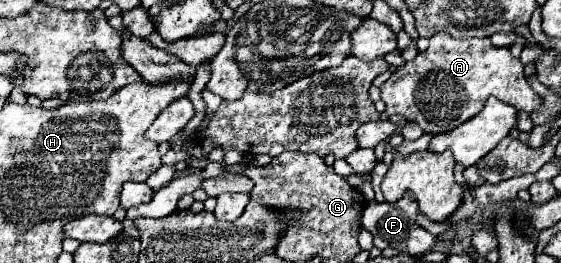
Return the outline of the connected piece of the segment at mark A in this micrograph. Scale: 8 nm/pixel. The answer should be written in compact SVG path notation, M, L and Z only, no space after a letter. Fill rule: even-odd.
M445 32L435 34L425 52L405 62L381 84L381 100L387 104L387 114L405 116L409 122L417 122L427 134L441 134L461 126L467 118L481 112L489 96L527 114L541 108L541 96L531 90L521 60L513 58L509 48L495 48L489 38L455 40Z

